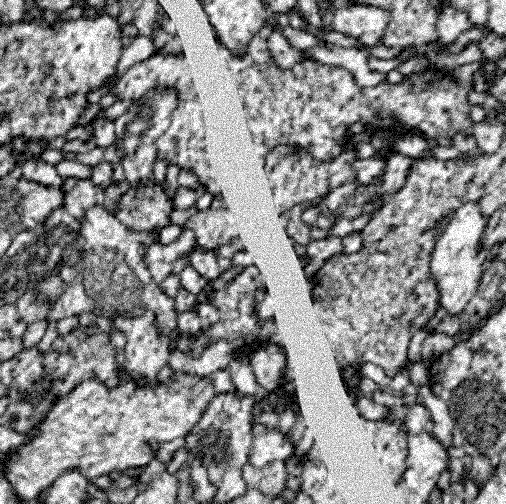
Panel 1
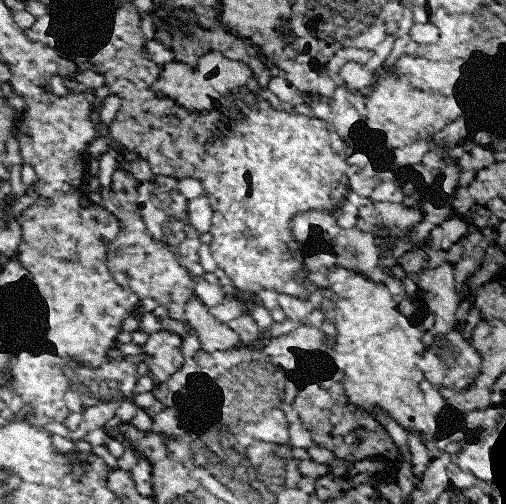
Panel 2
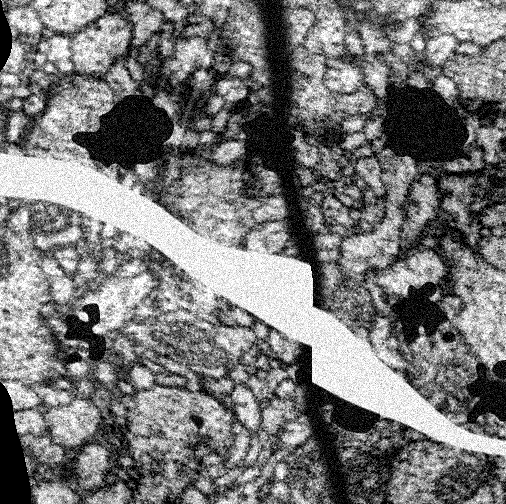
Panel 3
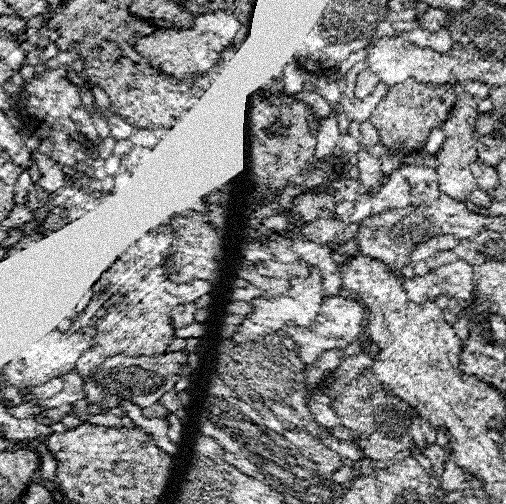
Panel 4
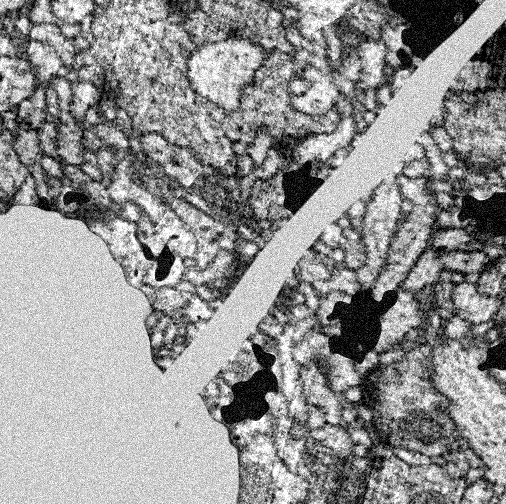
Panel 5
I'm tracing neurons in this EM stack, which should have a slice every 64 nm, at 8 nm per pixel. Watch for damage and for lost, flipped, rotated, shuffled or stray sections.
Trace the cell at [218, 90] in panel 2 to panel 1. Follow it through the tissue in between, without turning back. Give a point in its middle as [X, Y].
[451, 259]

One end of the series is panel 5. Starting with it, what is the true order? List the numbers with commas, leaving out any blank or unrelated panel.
5, 3, 4, 1, 2

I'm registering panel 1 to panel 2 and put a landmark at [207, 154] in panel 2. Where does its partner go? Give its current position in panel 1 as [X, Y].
[386, 257]

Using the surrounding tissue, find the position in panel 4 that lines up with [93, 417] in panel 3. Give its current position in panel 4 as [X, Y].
[26, 461]

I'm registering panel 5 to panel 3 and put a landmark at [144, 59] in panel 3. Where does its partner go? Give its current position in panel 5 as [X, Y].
[43, 101]

